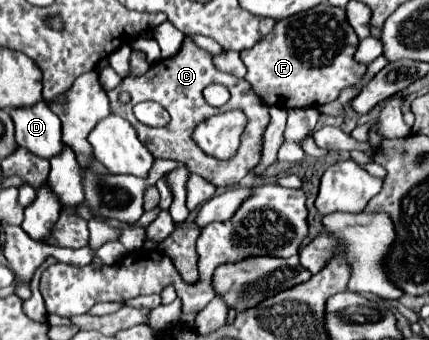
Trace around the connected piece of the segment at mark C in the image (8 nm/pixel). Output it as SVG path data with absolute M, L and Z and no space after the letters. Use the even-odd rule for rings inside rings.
M184 37L178 55L158 61L158 65L152 65L146 75L142 75L142 77L124 77L116 89L108 91L108 99L110 99L112 113L128 119L134 125L134 129L138 131L138 139L148 147L148 151L154 157L182 161L182 163L186 163L190 173L202 175L204 179L208 179L216 187L240 183L240 179L250 169L254 169L258 165L258 161L260 161L262 143L264 143L264 131L266 131L268 121L270 121L270 113L268 113L270 107L252 91L252 87L250 87L250 83L246 79L238 79L234 75L218 71L214 67L214 63L212 63L212 55L208 51L200 49L190 37ZM212 83L220 83L230 91L230 99L228 99L226 105L212 107L212 105L206 103L202 91ZM122 91L130 93L130 97L132 97L130 103L126 103L126 105L122 105L118 101L118 95ZM140 101L156 101L156 103L160 103L170 113L170 117L172 117L170 123L166 127L162 127L162 129L142 125L132 113L132 107L136 103L140 103ZM234 109L240 109L248 117L248 123L246 123L246 129L244 129L244 133L240 137L240 149L236 151L236 155L232 159L220 163L218 159L206 155L200 147L196 147L196 143L192 139L192 133L194 133L196 125L206 121L208 117L218 115L218 113L226 113L226 111L234 111Z

